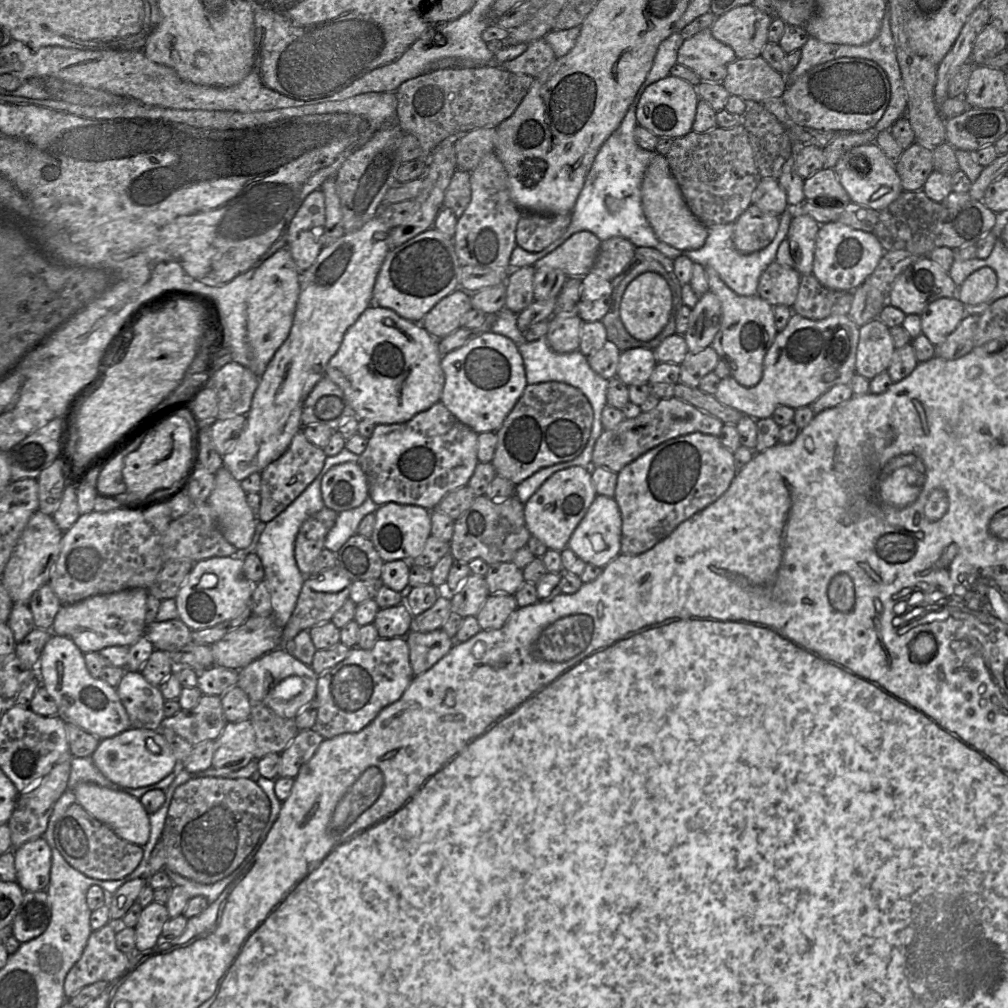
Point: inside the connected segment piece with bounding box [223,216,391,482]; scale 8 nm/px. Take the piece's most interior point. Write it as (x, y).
(334, 291)

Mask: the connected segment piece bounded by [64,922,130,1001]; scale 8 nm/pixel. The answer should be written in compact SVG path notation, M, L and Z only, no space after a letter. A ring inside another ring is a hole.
M109 922L92 931L80 959L65 978L66 1001L88 985L99 981L114 981L128 969L130 956L116 946L117 925Z

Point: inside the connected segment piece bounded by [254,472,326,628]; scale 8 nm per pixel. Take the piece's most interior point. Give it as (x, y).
(275, 548)

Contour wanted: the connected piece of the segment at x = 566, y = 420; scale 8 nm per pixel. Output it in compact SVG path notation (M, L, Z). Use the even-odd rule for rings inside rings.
M557 381L527 385L511 412L497 430L497 445L491 461L496 474L518 485L539 470L578 457L586 447L593 424L593 408L584 393Z

